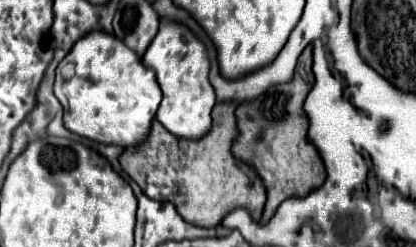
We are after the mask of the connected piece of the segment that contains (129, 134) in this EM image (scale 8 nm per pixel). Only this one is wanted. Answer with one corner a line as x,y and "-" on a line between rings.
108,33
82,37
56,67
54,95
64,107
64,127
104,145
134,147
148,139
152,119
162,99
152,69
142,65
122,41

